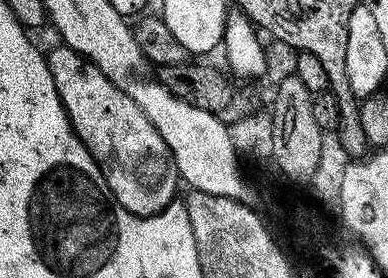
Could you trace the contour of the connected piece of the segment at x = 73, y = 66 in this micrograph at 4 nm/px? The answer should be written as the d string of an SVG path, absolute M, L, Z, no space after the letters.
M60 42L54 44L53 49L48 49L47 59L51 74L55 78L55 88L59 90L61 105L65 107L65 112L69 116L73 133L85 143L87 150L100 166L111 194L127 211L136 216L155 216L164 213L178 195L179 177L170 159L169 148L160 136L159 130L151 124L150 118L147 118L136 102L126 92L119 90L119 86L115 86L115 82L111 82L111 78L107 78L107 74L103 74L103 70L95 67L86 56L79 55Z

